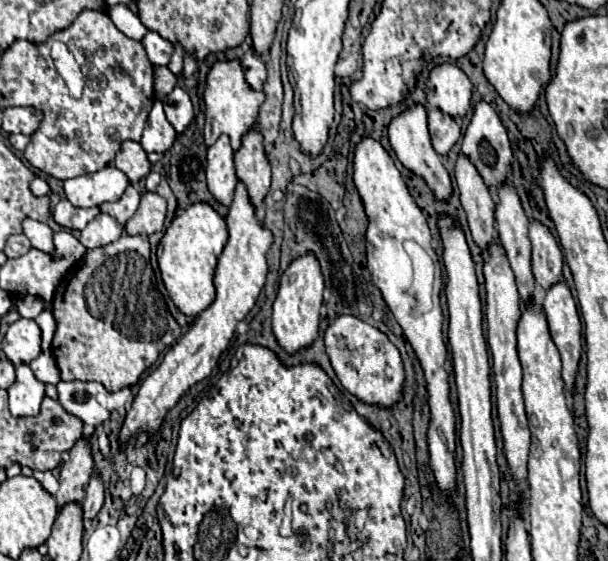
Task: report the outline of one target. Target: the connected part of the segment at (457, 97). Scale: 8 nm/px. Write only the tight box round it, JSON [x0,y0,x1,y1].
[428,63,474,119]

